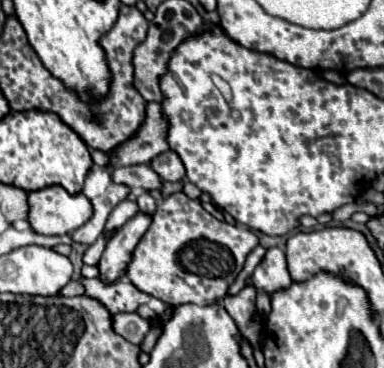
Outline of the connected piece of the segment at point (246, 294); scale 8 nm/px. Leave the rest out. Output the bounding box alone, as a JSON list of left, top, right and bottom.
[223,287,261,349]

